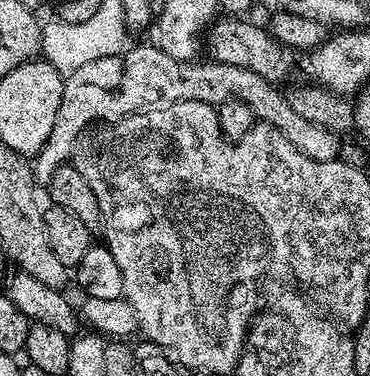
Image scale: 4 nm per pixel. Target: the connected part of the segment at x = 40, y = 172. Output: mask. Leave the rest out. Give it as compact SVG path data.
M158 44L134 46L117 56L101 56L101 60L92 60L77 68L77 72L66 75L61 108L57 108L53 132L33 158L36 183L45 184L53 180L53 172L57 172L57 168L70 159L77 140L92 124L118 122L120 118L128 118L140 110L185 100L201 100L218 108L231 99L236 99L245 103L259 122L267 122L278 128L281 136L305 152L309 160L333 162L340 157L336 131L326 130L323 126L305 120L301 112L291 107L288 95L282 94L279 91L282 89L276 83L257 76L257 72L214 60L182 62L166 54Z

